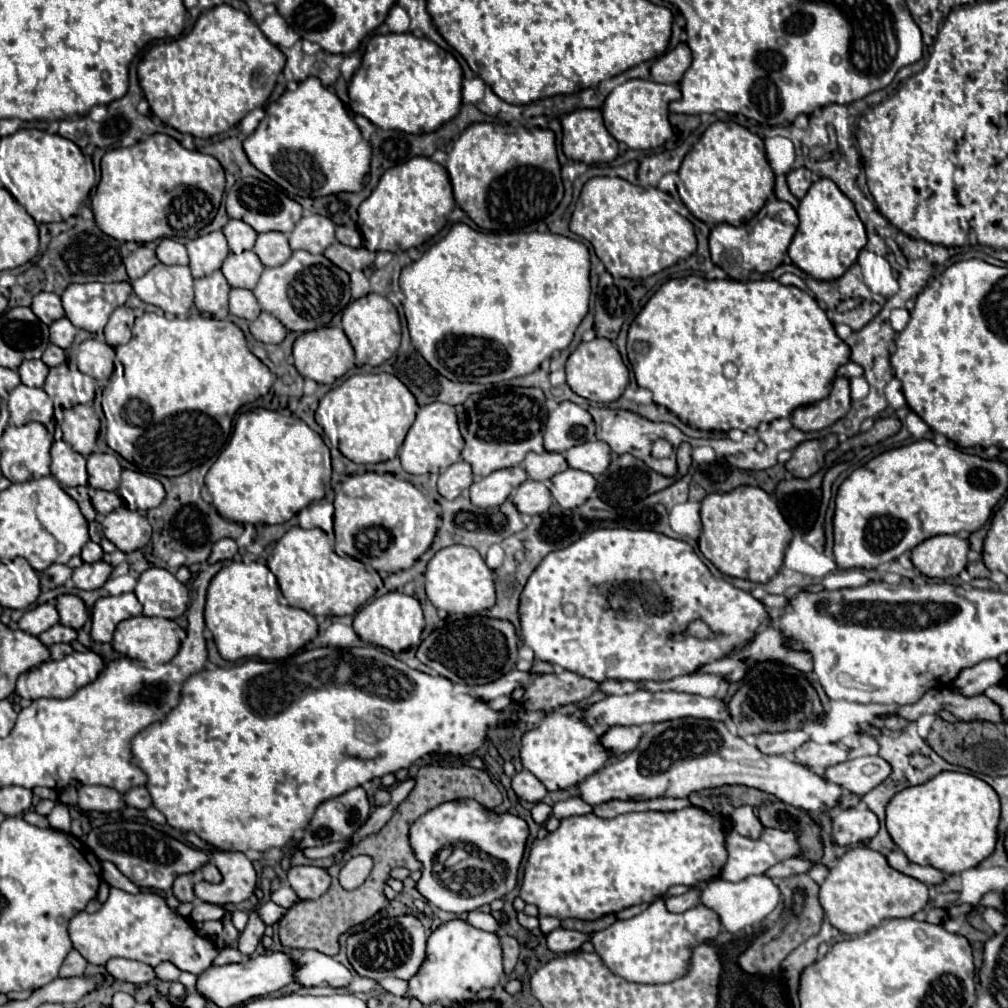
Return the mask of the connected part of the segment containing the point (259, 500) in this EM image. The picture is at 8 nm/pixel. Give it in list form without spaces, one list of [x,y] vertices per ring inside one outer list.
[[[256,408],[236,418],[230,444],[206,474],[206,488],[220,516],[228,520],[254,526],[282,524],[292,516],[296,516],[302,508],[306,508],[314,500],[322,500],[325,490],[323,478],[330,478],[331,475],[330,450],[324,444],[324,440],[312,428],[308,428],[306,422],[302,422],[293,413],[288,415],[287,412],[281,414],[279,411]]]

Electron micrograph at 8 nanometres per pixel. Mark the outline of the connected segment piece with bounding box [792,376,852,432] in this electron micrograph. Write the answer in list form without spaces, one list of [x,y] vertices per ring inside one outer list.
[[[838,376],[834,380],[834,388],[828,398],[800,406],[792,412],[792,424],[804,432],[822,430],[834,424],[836,420],[844,418],[850,410],[852,398],[850,398],[850,380],[844,376]]]

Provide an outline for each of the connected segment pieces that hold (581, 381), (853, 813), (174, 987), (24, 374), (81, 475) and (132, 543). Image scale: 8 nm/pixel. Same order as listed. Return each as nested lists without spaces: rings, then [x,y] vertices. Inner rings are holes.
[[[594,338],[592,342],[580,342],[578,348],[566,360],[566,382],[582,398],[590,402],[608,404],[622,396],[628,386],[628,368],[622,362],[622,356],[614,342],[604,338]]]
[[[868,808],[840,810],[832,818],[832,840],[836,846],[856,846],[876,836],[880,824]]]
[[[162,982],[162,996],[168,996],[168,994],[172,994],[172,998],[174,998],[176,1002],[182,1002],[184,996],[186,996],[186,990],[184,990],[184,986],[182,986],[180,982],[176,982],[176,984],[166,984],[166,982]]]
[[[24,360],[24,364],[18,368],[18,374],[26,386],[42,386],[48,374],[48,366],[42,360]]]
[[[58,440],[52,446],[52,476],[58,478],[64,486],[86,486],[88,472],[86,472],[86,458],[78,454],[70,444]]]
[[[120,506],[112,510],[106,516],[98,518],[102,524],[104,536],[122,552],[134,552],[150,542],[152,526],[148,524],[146,516],[140,512],[134,512],[126,506]]]

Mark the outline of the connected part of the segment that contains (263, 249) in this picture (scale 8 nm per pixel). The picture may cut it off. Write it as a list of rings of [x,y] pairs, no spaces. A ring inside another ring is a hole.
[[[282,232],[258,234],[254,252],[258,254],[258,258],[262,260],[264,266],[280,266],[292,256],[292,250],[288,246],[288,238]]]

